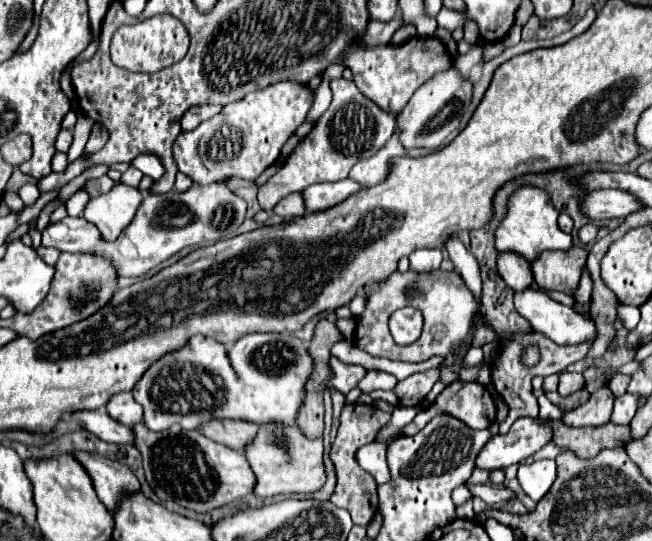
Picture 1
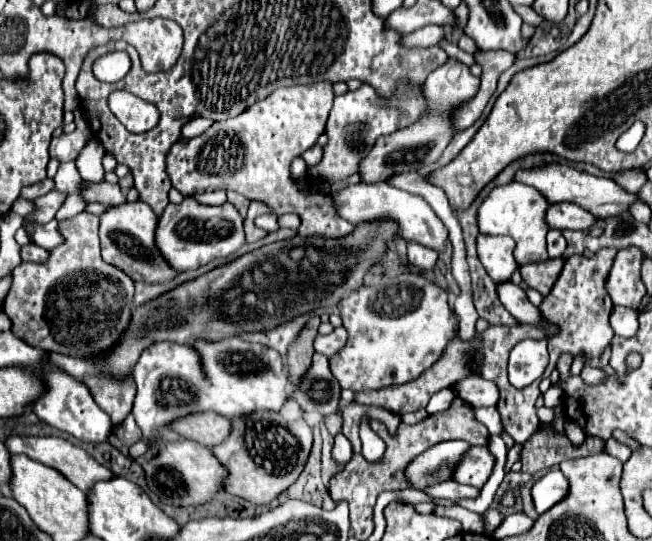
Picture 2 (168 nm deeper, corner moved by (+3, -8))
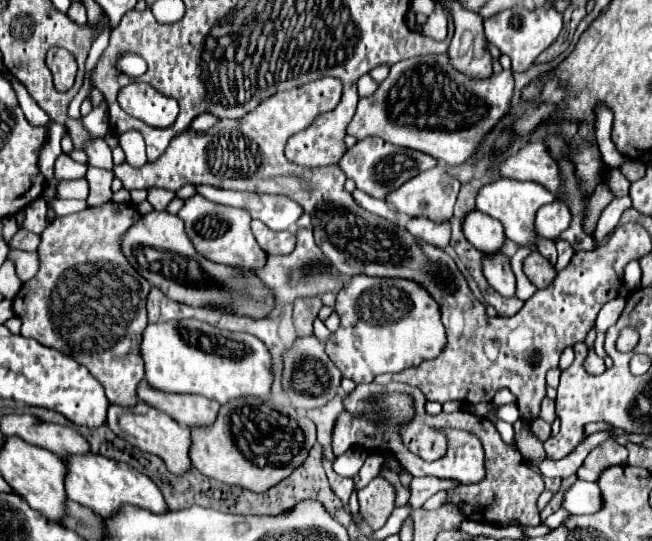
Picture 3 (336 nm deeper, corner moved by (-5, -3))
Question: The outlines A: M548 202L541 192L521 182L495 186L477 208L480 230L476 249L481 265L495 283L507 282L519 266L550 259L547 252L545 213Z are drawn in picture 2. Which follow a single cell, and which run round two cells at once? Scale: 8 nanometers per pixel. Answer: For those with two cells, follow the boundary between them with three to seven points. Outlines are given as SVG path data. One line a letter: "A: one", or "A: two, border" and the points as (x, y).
A: two, border (480, 233), (487, 233), (491, 236), (508, 236), (513, 241), (512, 256), (519, 265)

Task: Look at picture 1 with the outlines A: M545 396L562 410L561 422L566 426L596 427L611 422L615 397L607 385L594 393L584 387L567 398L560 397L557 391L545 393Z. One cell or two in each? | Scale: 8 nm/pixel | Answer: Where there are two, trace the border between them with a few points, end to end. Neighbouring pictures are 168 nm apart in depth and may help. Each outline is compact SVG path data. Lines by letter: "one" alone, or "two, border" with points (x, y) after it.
A: two, border (591, 393), (589, 398), (583, 403), (563, 413)

